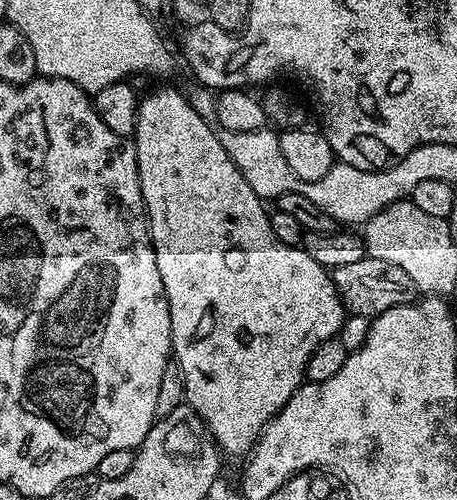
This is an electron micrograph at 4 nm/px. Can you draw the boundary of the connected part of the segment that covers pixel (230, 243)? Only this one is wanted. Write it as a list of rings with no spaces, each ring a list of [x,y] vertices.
[[[170,84],[158,85],[162,86],[156,87],[154,91],[151,89],[145,95],[147,98],[143,97],[139,101],[132,141],[136,148],[140,188],[146,201],[146,219],[150,221],[150,239],[156,252],[156,268],[160,268],[160,280],[164,280],[164,292],[168,296],[172,324],[170,333],[172,354],[180,364],[184,376],[185,401],[202,418],[202,425],[210,429],[218,449],[226,456],[230,454],[246,456],[254,449],[258,437],[266,425],[274,419],[274,415],[278,414],[284,408],[284,404],[288,404],[288,400],[302,387],[306,365],[312,352],[316,352],[316,348],[320,348],[324,340],[337,335],[348,311],[334,286],[331,271],[316,264],[316,260],[312,260],[312,256],[308,256],[308,252],[301,246],[289,246],[276,241],[276,232],[272,232],[270,227],[270,214],[262,207],[265,206],[263,199],[259,198],[256,192],[252,192],[252,184],[244,180],[240,168],[236,168],[232,156],[228,156],[224,144],[220,144],[218,130],[206,122],[204,116],[197,114],[196,108],[192,108],[192,104],[181,89],[166,86]]]

